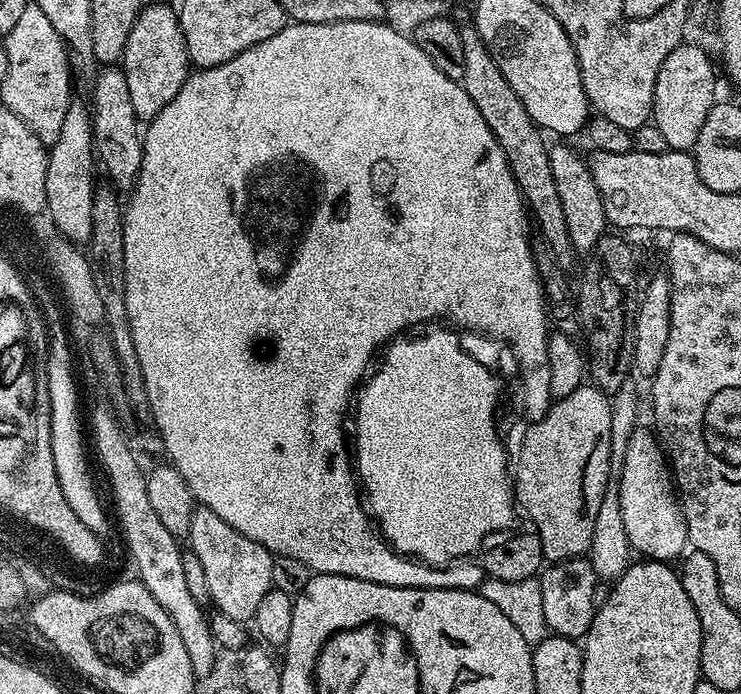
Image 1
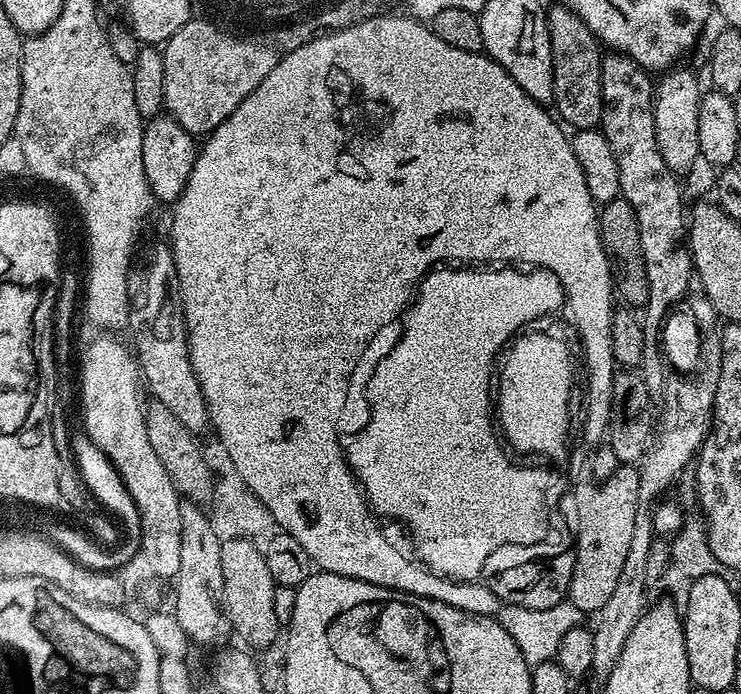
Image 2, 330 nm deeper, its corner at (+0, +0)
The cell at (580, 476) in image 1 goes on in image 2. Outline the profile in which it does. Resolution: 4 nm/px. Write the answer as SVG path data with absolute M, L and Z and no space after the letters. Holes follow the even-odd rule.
M620 464L610 478L590 484L576 484L573 488L571 485L560 499L558 516L564 519L565 526L569 528L567 531L574 537L576 553L567 603L573 604L581 614L596 614L609 601L610 594L618 585L623 563L630 552L635 518L642 512L639 476L637 465Z

